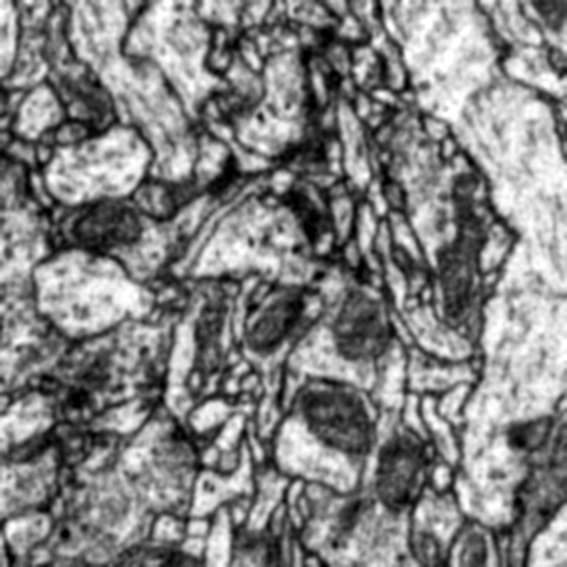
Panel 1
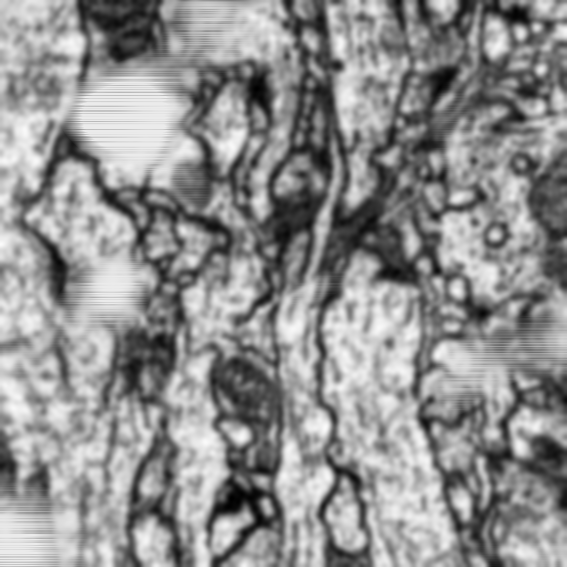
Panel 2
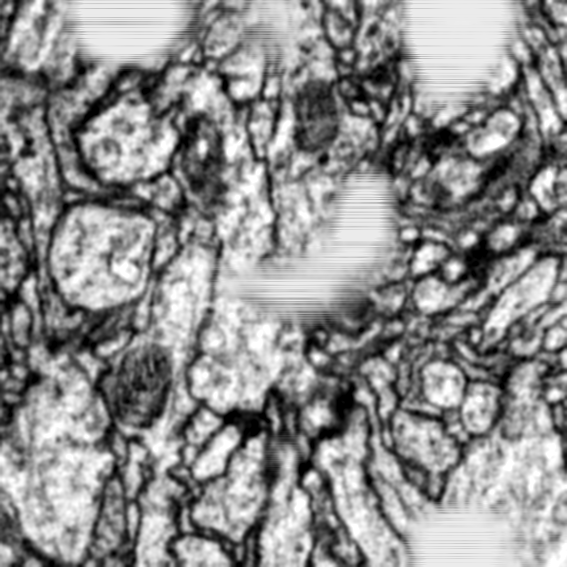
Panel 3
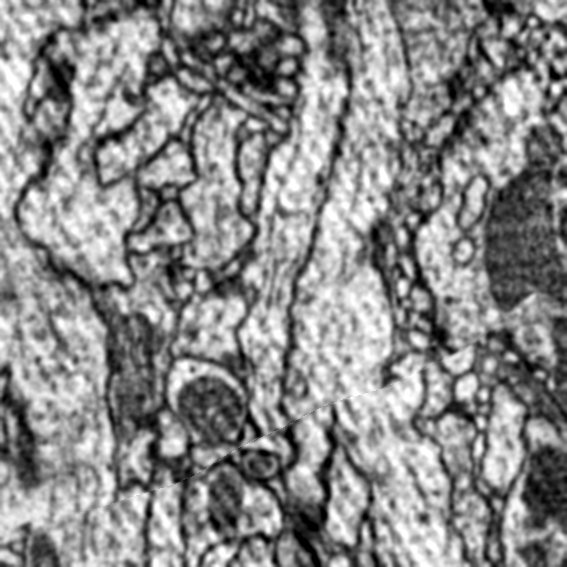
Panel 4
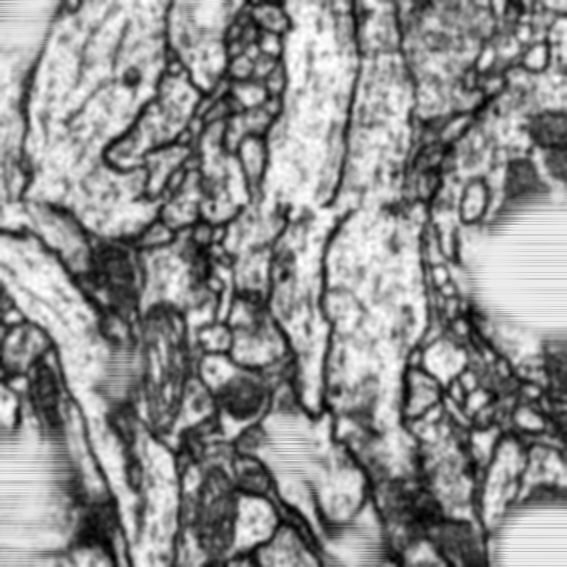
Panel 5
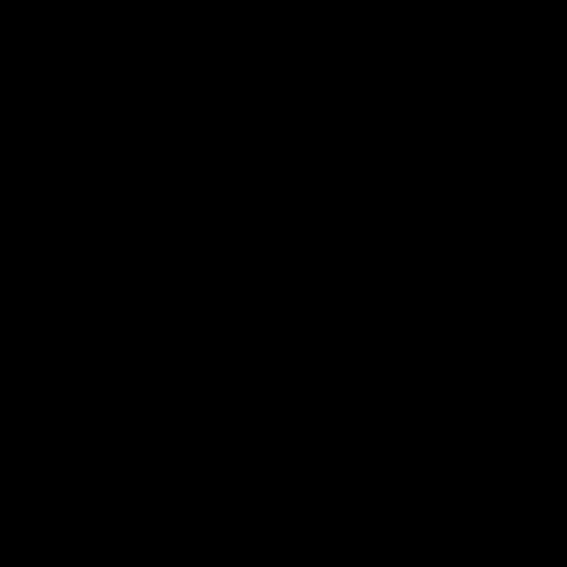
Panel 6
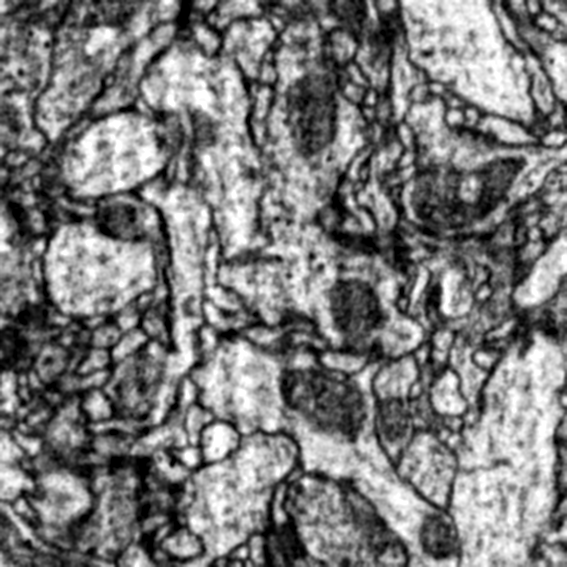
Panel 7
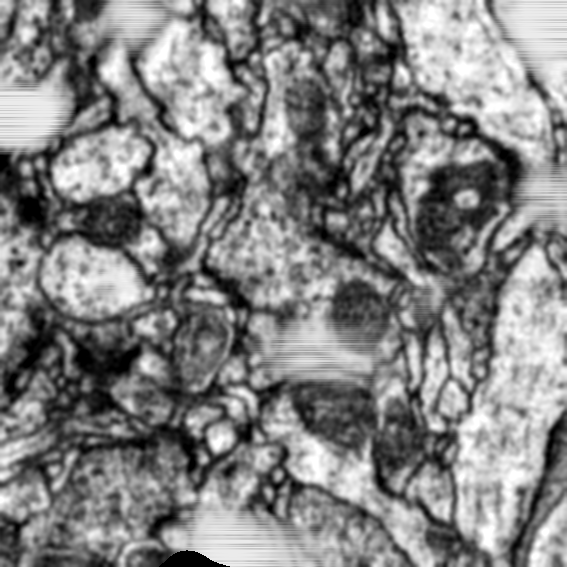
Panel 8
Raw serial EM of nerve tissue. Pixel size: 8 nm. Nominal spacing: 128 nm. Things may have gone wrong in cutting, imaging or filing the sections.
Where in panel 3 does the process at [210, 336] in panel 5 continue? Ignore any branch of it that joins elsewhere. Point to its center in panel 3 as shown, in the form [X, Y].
[250, 346]

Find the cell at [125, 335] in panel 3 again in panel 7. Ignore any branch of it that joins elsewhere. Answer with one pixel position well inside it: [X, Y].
[99, 358]

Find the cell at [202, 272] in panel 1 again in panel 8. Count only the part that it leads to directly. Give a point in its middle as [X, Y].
[328, 299]

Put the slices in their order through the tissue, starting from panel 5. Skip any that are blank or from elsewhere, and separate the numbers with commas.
5, 4, 2, 3, 7, 8, 1

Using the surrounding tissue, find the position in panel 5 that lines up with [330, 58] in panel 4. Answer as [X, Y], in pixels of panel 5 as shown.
[335, 48]

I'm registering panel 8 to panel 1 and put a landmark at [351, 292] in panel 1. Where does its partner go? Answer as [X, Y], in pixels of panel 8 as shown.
[351, 292]

